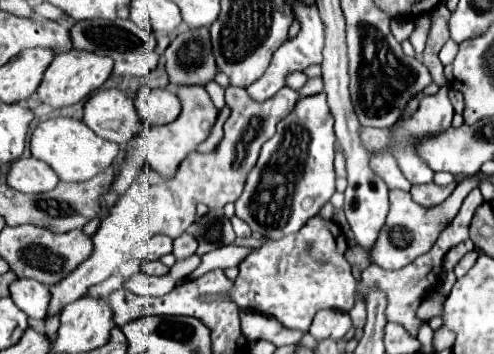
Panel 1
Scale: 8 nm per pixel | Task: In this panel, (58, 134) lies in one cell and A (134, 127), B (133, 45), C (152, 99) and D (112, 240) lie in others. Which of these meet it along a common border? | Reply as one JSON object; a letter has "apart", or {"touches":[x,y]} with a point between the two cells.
{"A":{"touches":[99,135]},"B":"apart","C":"apart","D":"apart"}

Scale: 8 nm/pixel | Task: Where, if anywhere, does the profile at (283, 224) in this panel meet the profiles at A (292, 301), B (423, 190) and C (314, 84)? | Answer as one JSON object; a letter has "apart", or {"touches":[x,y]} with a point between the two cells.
{"A":{"touches":[297,231]},"B":"apart","C":{"touches":[312,94]}}

